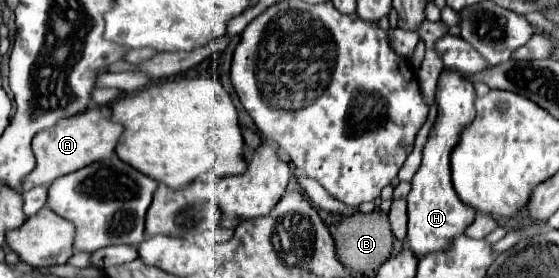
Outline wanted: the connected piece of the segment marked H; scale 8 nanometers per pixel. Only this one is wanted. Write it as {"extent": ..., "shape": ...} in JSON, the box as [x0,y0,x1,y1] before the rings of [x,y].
{"extent":[406,72,478,258],"shape":[[[444,72],[438,78],[438,118],[430,130],[428,142],[424,146],[422,166],[412,178],[412,190],[408,194],[408,236],[406,246],[416,258],[424,258],[432,252],[448,252],[458,236],[474,222],[478,212],[472,212],[468,204],[460,204],[452,180],[450,180],[450,152],[460,138],[460,130],[470,124],[476,116],[474,112],[474,86],[462,78],[460,72]]]}

